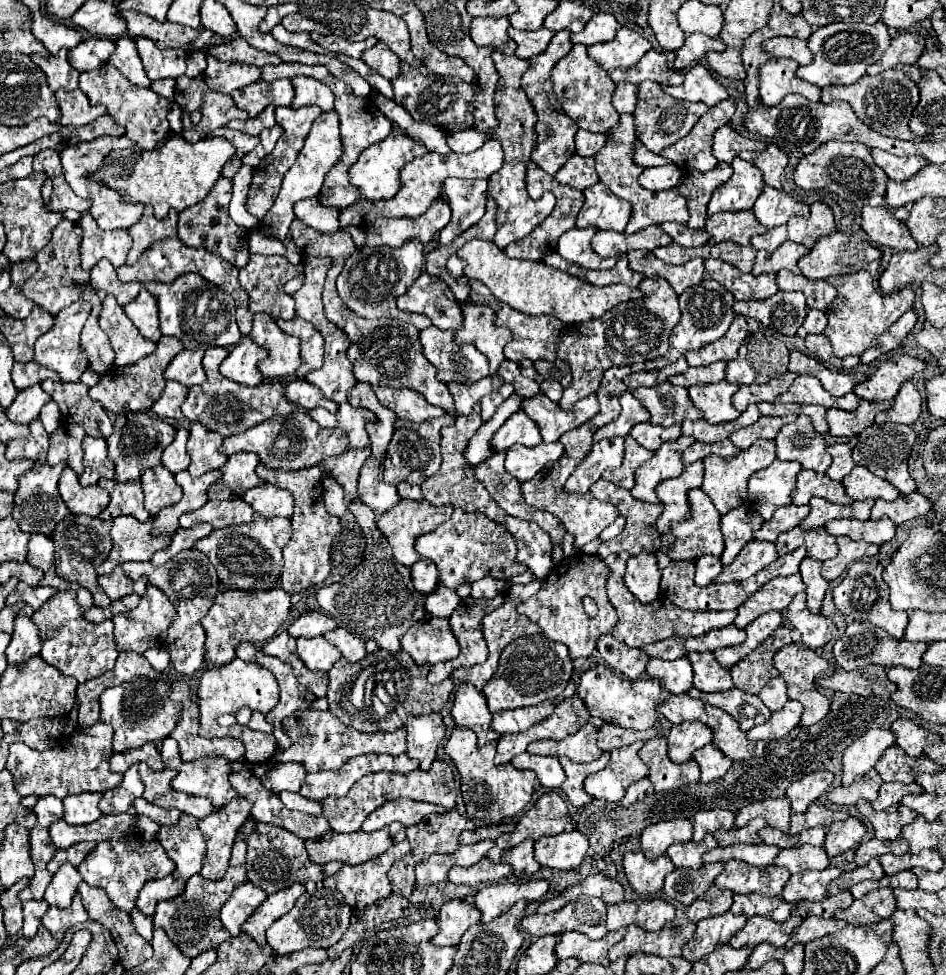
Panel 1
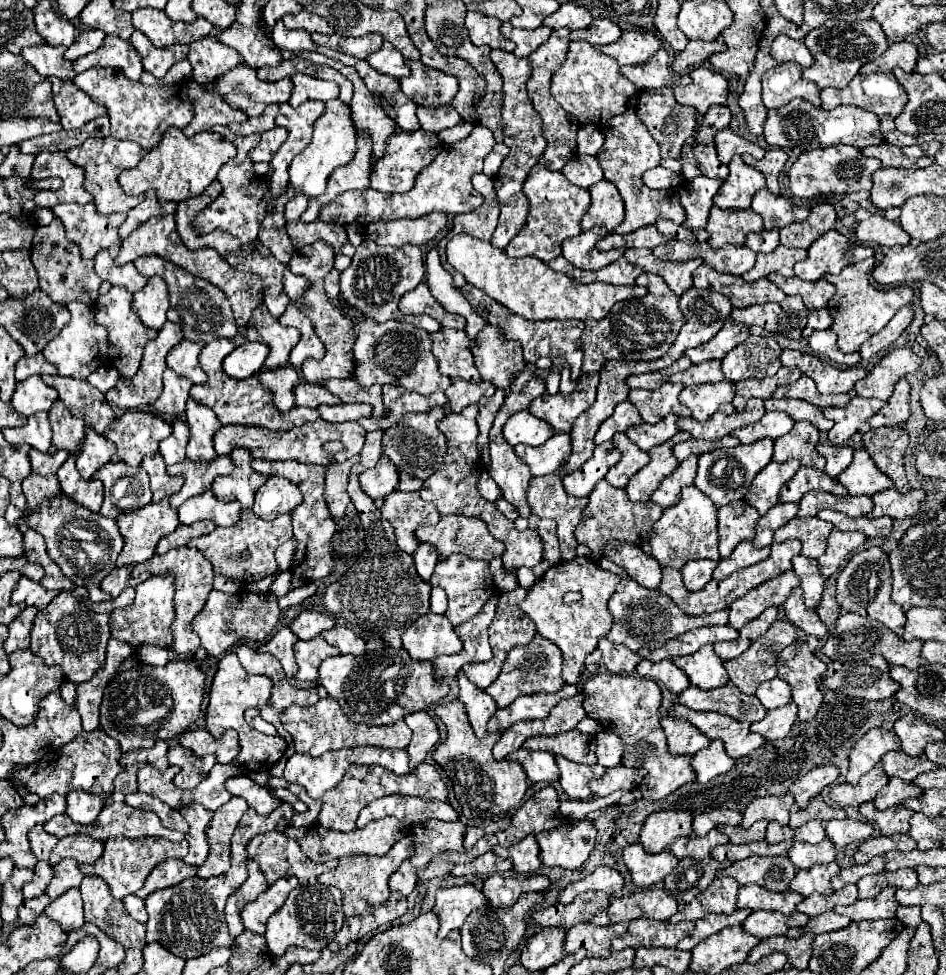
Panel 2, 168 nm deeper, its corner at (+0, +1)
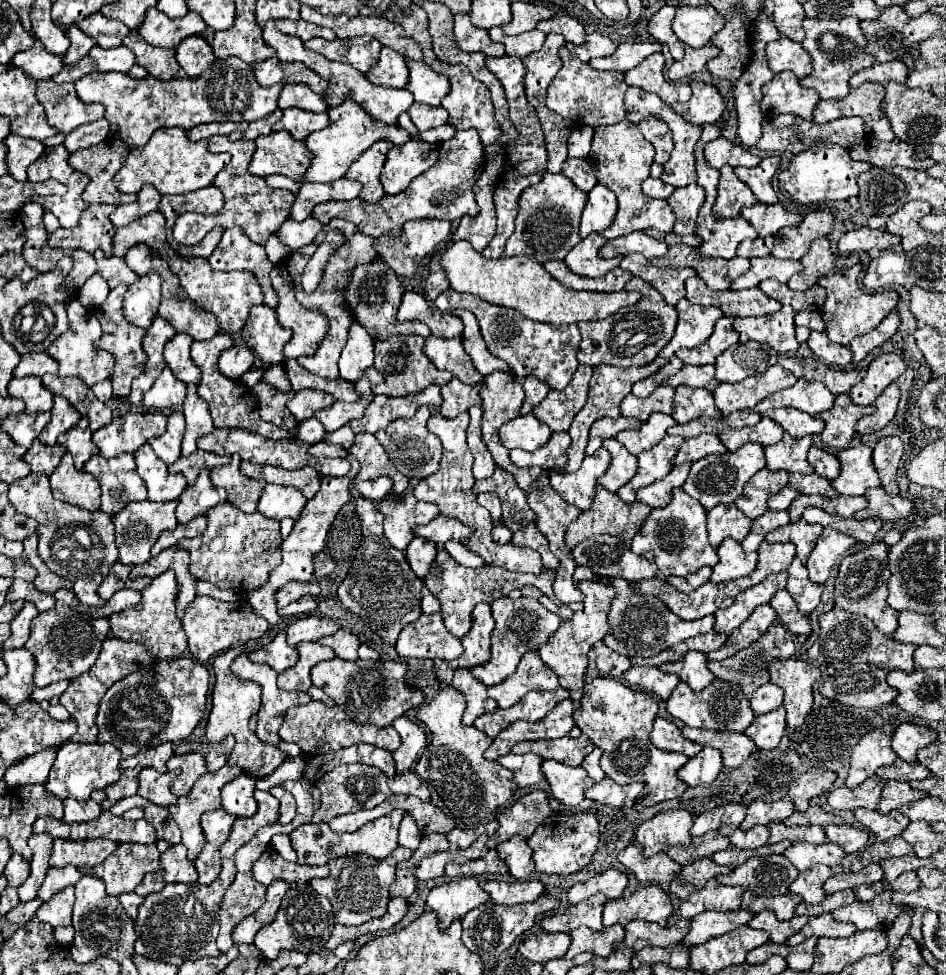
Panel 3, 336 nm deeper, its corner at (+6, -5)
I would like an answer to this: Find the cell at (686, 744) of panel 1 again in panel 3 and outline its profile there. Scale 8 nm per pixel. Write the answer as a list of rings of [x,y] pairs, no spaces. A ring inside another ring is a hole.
[[[659,716],[655,718],[653,730],[651,730],[651,742],[653,742],[657,748],[661,748],[661,750],[681,752],[681,754],[685,754],[685,756],[689,756],[689,758],[695,756],[695,754],[701,750],[699,744],[695,744],[695,742],[683,738],[683,736],[681,736],[681,730],[679,730],[673,722],[669,722],[669,720],[665,720],[665,718],[659,718]]]

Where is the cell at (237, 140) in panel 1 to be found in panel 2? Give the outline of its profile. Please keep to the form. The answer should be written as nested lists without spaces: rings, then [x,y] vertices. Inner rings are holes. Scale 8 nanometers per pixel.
[[[215,126],[213,130],[219,132],[227,142],[231,142],[231,144],[233,144],[237,150],[241,150],[243,154],[239,152],[233,160],[229,160],[229,162],[219,170],[217,180],[221,182],[223,190],[221,190],[221,194],[215,198],[213,206],[207,206],[203,212],[199,212],[199,214],[193,218],[191,226],[193,226],[193,230],[195,230],[197,234],[209,234],[209,232],[213,232],[213,230],[219,228],[219,230],[225,230],[225,232],[229,232],[231,236],[239,238],[241,244],[251,244],[253,240],[257,240],[257,232],[259,232],[259,226],[261,226],[263,218],[269,214],[269,210],[273,210],[275,200],[277,200],[281,194],[269,196],[269,188],[271,188],[269,182],[265,182],[263,176],[255,174],[253,162],[251,162],[251,158],[247,156],[247,152],[257,146],[259,136],[233,134],[227,126]]]

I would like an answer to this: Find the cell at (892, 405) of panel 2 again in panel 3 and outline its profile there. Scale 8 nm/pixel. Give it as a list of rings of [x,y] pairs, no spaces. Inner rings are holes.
[[[893,382],[893,384],[887,386],[885,392],[877,398],[877,402],[875,402],[877,412],[871,414],[871,416],[863,416],[863,418],[859,420],[857,432],[859,432],[859,434],[871,434],[871,432],[877,432],[877,430],[885,428],[885,426],[893,420],[893,416],[895,416],[895,412],[897,412],[897,404],[899,404],[899,388],[897,388],[897,384]]]

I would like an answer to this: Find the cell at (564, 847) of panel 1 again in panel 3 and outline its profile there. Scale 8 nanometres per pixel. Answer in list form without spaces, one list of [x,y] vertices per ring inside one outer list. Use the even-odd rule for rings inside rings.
[[[581,812],[575,816],[553,814],[551,820],[541,824],[527,842],[533,850],[533,862],[539,872],[567,876],[567,874],[579,872],[591,862],[591,856],[599,842],[599,824],[595,814],[589,814],[589,812]]]

